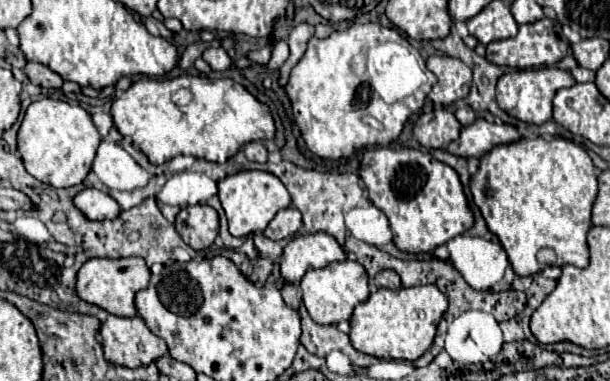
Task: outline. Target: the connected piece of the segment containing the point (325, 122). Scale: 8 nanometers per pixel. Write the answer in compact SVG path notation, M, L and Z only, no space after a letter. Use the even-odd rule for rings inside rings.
M380 23L352 25L346 31L334 31L328 39L312 37L304 57L296 63L286 83L286 93L292 101L296 113L296 123L302 131L302 137L312 153L324 159L350 157L354 151L366 145L388 147L398 139L406 119L420 111L426 99L426 91L418 89L412 95L396 101L384 103L376 93L368 101L358 99L358 87L364 85L364 75L352 71L352 59L370 47L376 47L386 41L396 41L406 47L412 47L396 29L386 29Z

